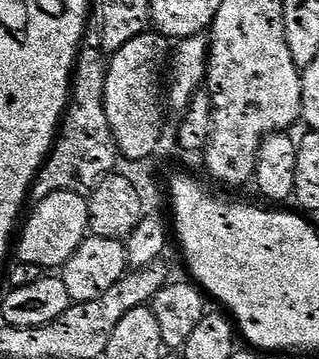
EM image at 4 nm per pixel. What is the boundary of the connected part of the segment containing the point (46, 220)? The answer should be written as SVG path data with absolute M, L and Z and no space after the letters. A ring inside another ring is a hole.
M57 191L44 201L33 204L30 216L25 216L20 227L20 234L16 239L16 251L18 247L17 262L36 265L43 269L61 269L76 253L76 249L88 237L90 231L90 205L87 196L80 193L68 193ZM23 226L23 227L22 227ZM22 231L22 236L21 235ZM19 238L19 239L18 239Z

